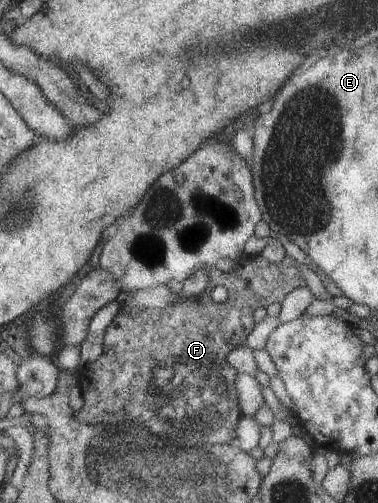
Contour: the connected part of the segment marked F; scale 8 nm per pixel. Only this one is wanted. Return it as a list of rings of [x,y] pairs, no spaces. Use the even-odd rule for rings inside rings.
[[[255,255],[254,258],[245,258],[242,256],[244,266],[240,266],[240,276],[236,272],[232,271],[228,274],[220,272],[215,267],[209,267],[207,274],[210,278],[206,288],[203,292],[198,294],[197,300],[189,305],[171,305],[163,309],[157,308],[144,308],[140,312],[132,312],[126,314],[126,312],[117,312],[113,320],[108,324],[103,334],[102,353],[99,357],[89,366],[84,367],[77,373],[78,382],[77,386],[81,392],[83,398],[83,405],[79,412],[75,415],[81,423],[89,425],[124,425],[125,423],[134,423],[140,425],[143,429],[148,431],[151,435],[158,437],[159,439],[169,440],[170,446],[176,445],[177,447],[196,447],[200,445],[228,445],[230,440],[235,438],[235,428],[237,422],[242,418],[241,410],[239,409],[239,402],[237,398],[237,390],[235,389],[235,378],[238,374],[235,368],[232,368],[226,360],[226,355],[232,352],[236,347],[241,347],[247,336],[250,334],[252,327],[255,325],[252,321],[252,312],[256,308],[263,308],[272,304],[272,302],[282,302],[282,299],[292,289],[298,287],[304,287],[304,279],[298,271],[298,265],[293,258],[288,255],[280,260],[279,263],[273,263],[262,256]],[[222,285],[227,290],[227,299],[224,302],[216,303],[210,297],[215,286]]]

